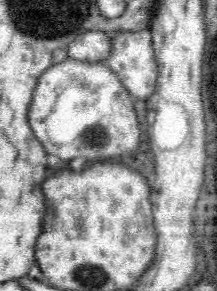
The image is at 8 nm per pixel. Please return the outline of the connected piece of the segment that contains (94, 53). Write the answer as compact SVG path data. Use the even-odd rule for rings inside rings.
M99 31L82 33L69 45L67 56L79 62L103 62L110 51L107 34Z

